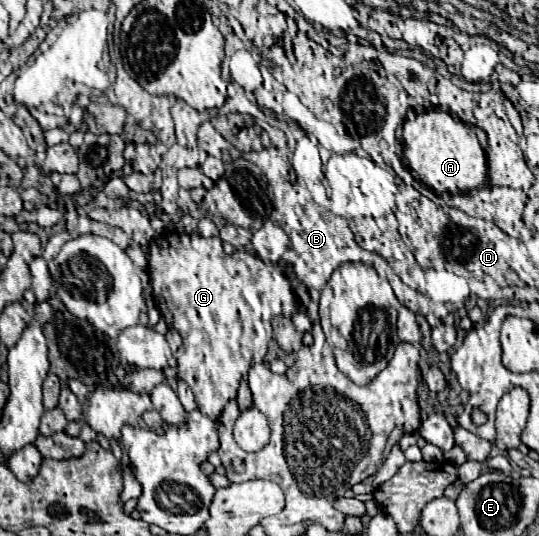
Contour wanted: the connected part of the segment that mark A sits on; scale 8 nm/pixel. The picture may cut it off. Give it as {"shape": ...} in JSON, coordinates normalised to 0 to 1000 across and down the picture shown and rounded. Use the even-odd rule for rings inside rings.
{"shape":[[[796,205],[755,220],[748,231],[748,291],[759,317],[807,362],[874,354],[904,332],[904,295],[881,243],[822,205]]]}

